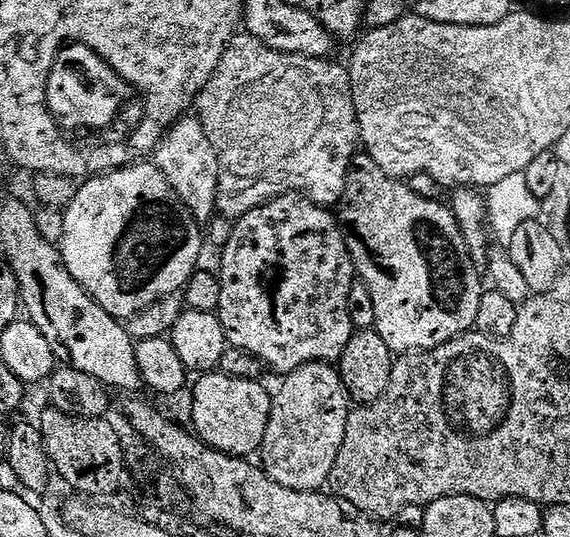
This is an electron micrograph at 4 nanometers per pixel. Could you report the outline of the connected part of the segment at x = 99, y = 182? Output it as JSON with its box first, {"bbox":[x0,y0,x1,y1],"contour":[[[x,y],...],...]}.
{"bbox":[61,163,203,319],"contour":[[[136,163],[124,169],[113,169],[98,177],[86,178],[78,186],[76,197],[62,210],[64,235],[61,256],[64,267],[81,287],[109,313],[118,319],[132,319],[143,309],[170,293],[186,290],[187,282],[200,268],[203,233],[169,179],[154,163]]]}

